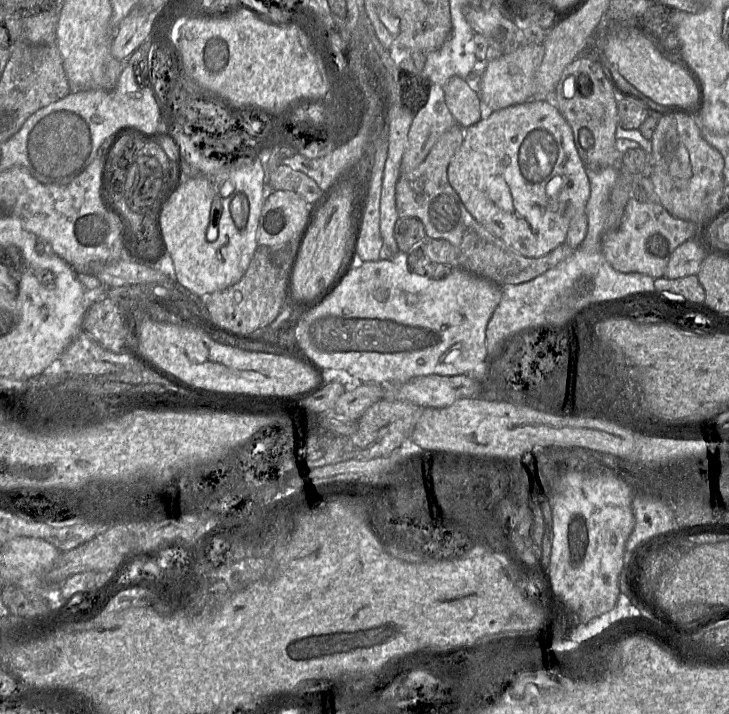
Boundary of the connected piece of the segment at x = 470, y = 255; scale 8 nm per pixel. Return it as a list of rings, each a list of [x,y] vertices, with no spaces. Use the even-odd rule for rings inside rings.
[[[456,125],[447,130],[416,169],[401,175],[396,184],[399,216],[420,220],[428,239],[444,239],[456,248],[458,267],[500,287],[530,281],[568,259],[575,249],[566,242],[542,257],[524,256],[488,231],[470,214],[447,178],[448,165],[463,142],[465,129]]]

